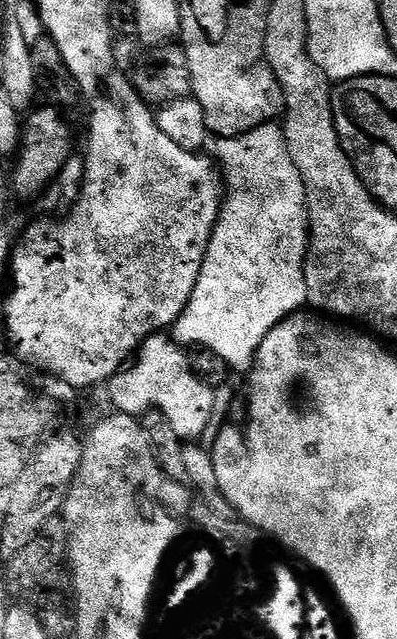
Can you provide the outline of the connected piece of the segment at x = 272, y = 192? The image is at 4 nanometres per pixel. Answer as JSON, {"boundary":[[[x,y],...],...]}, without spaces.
{"boundary":[[[279,125],[259,126],[242,136],[219,139],[215,144],[217,146],[214,158],[222,171],[222,182],[226,187],[226,193],[222,199],[220,215],[216,221],[216,226],[213,228],[212,235],[208,241],[206,256],[202,260],[202,272],[198,276],[198,284],[194,284],[194,292],[190,296],[182,316],[178,316],[178,320],[170,328],[170,337],[181,348],[189,346],[210,348],[210,352],[218,352],[218,356],[226,363],[229,371],[236,373],[237,370],[238,373],[245,373],[244,375],[247,375],[255,367],[256,353],[262,344],[262,340],[266,340],[266,336],[283,318],[288,318],[290,315],[305,309],[308,300],[306,276],[304,275],[304,257],[308,255],[308,201],[304,191],[304,181],[294,164],[294,160],[290,156],[288,145],[284,139],[284,131]]]}

